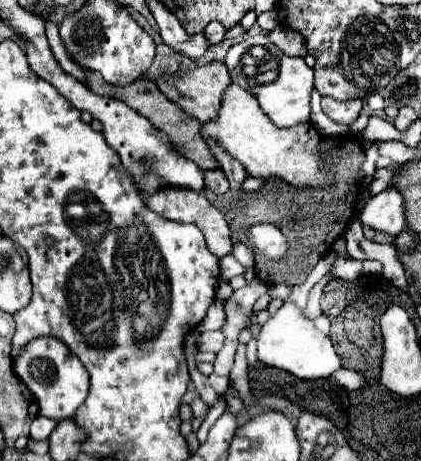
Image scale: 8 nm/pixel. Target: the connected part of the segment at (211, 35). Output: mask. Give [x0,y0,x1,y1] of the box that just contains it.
[205,23,227,45]

